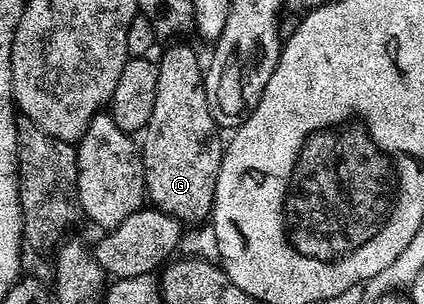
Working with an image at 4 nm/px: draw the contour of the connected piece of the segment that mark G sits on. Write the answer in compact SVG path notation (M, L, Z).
M172 43L156 61L158 91L154 111L142 130L144 191L155 208L188 227L209 220L214 203L220 160L224 154L222 137L211 117L204 90L204 69L200 57L188 45Z

